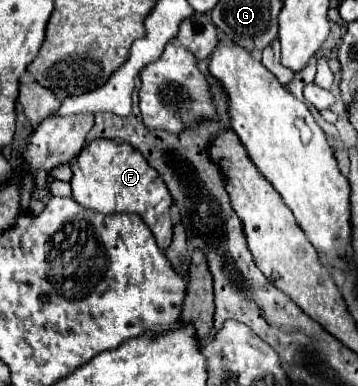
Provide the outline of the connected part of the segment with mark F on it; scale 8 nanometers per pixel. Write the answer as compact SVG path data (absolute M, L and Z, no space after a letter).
M107 138L93 140L89 146L81 150L77 162L73 164L73 178L71 178L73 198L99 214L123 214L131 212L141 216L141 220L151 228L155 242L161 250L169 248L173 236L173 222L171 222L171 194L161 180L161 176L145 162L139 150L121 142L113 142Z

